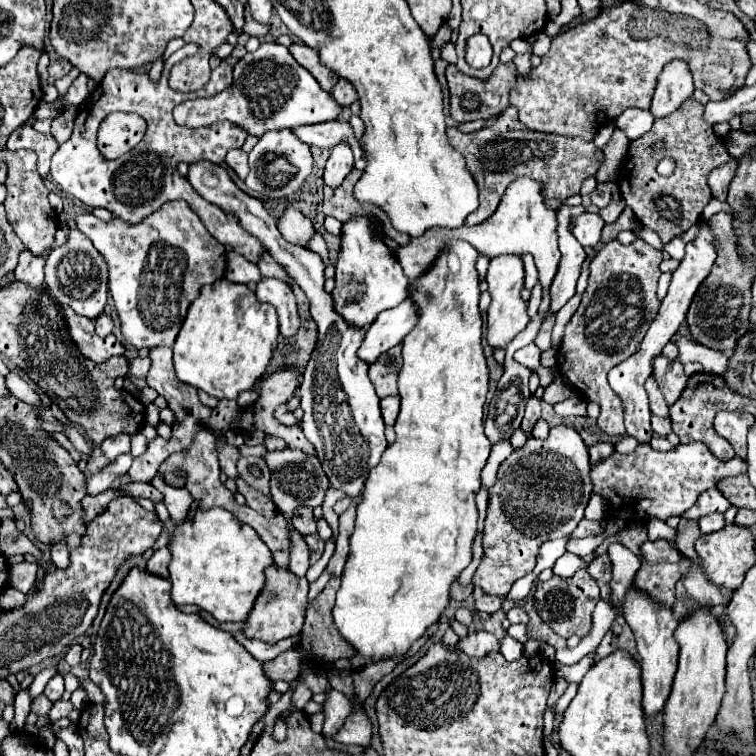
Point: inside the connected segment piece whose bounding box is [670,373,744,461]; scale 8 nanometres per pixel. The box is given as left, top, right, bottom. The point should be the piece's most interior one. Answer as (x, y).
(692, 416)

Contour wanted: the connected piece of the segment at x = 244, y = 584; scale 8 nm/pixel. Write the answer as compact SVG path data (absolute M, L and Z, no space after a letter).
M222 507L194 509L192 521L190 521L190 519L184 519L184 523L174 525L174 529L170 531L170 535L168 535L168 549L170 549L170 555L172 555L172 559L170 559L170 563L168 563L170 581L174 583L174 587L172 587L172 601L174 601L176 605L186 605L186 603L198 605L198 607L202 607L204 611L208 611L208 613L210 613L216 621L220 621L220 623L224 623L224 621L244 621L244 619L248 617L250 607L254 605L254 599L258 597L260 589L264 587L264 569L266 569L268 565L272 565L272 553L270 553L270 549L262 543L262 539L258 537L258 533L256 533L250 525L244 525L242 521L238 521L230 511L226 511L226 509L222 509Z

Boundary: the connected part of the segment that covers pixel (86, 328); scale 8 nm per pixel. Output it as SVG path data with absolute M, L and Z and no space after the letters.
M60 307L60 315L66 319L66 327L70 333L70 339L74 339L74 345L82 353L82 357L94 361L94 363L104 363L114 355L122 355L124 347L122 343L116 341L114 335L108 337L98 337L94 333L94 321L76 315L70 311L70 307Z

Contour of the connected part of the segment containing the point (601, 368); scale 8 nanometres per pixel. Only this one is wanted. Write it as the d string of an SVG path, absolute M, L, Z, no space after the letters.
M616 239L610 241L608 245L604 245L596 257L590 261L590 277L588 277L588 287L582 295L582 303L578 307L578 311L572 315L572 319L568 321L566 329L564 329L564 337L562 337L562 349L558 351L558 371L560 375L566 377L566 381L570 385L574 385L582 395L586 395L588 401L598 401L602 411L598 417L598 427L608 433L608 435L626 435L624 429L624 417L622 417L622 401L620 397L612 391L612 387L608 385L608 371L628 359L630 355L634 355L634 351L640 347L654 315L658 313L658 299L656 299L656 285L658 285L658 277L660 277L660 265L662 261L662 251L650 247L648 243L644 243L642 239L636 239L630 245L622 245Z

